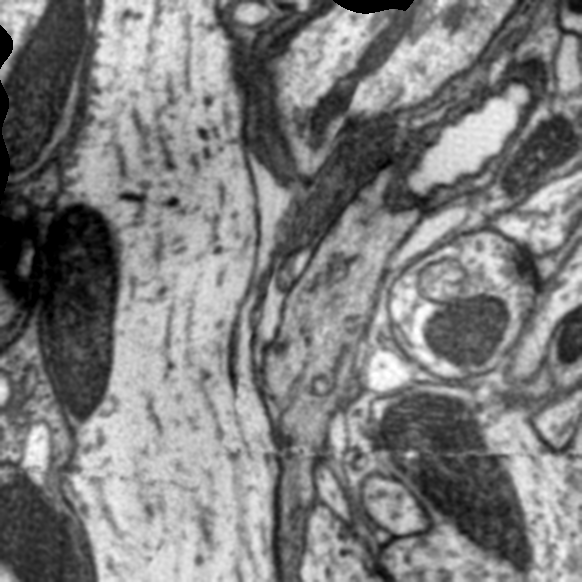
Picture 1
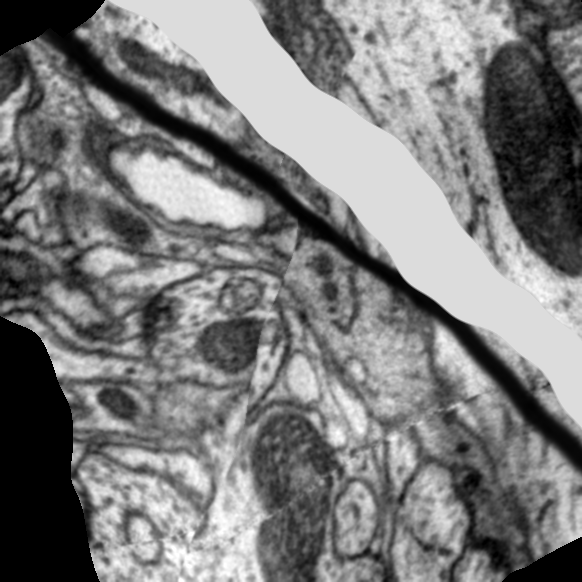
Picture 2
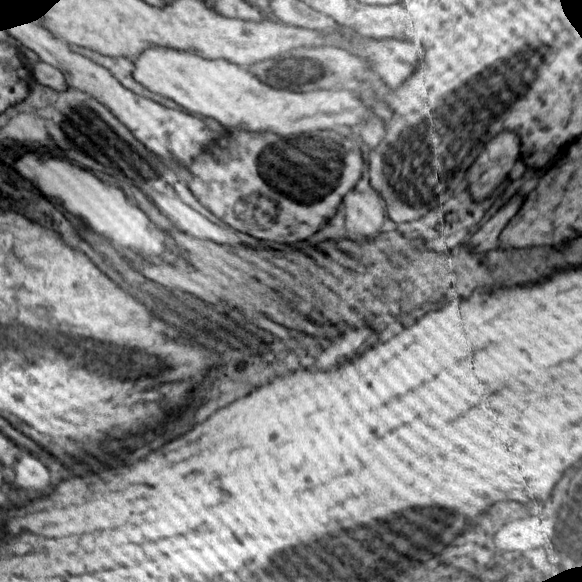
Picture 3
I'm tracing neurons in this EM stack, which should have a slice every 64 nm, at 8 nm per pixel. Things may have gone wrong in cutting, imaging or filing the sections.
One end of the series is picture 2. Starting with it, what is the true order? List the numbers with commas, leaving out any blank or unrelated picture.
2, 1, 3

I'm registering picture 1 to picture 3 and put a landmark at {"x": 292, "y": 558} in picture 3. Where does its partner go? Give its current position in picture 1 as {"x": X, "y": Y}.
{"x": 92, "y": 250}

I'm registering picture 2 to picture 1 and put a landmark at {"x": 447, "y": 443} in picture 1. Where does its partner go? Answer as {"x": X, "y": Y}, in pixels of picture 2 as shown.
{"x": 283, "y": 494}

